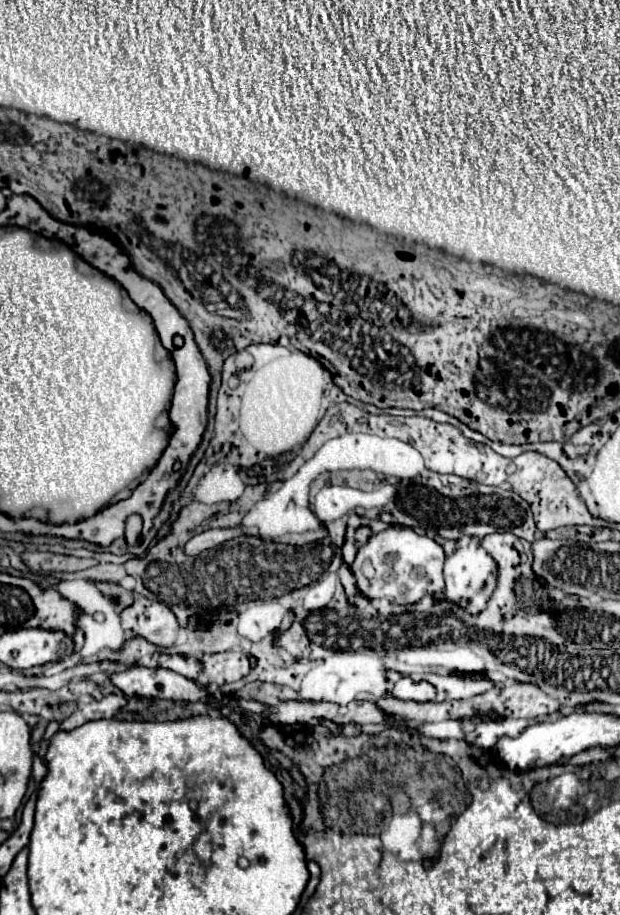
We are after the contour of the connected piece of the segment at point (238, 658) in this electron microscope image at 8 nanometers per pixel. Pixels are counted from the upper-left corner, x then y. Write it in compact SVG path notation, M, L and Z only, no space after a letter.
M225 651L207 655L203 671L209 677L209 685L205 687L211 689L215 685L225 685L243 679L251 671L251 663L243 651Z

